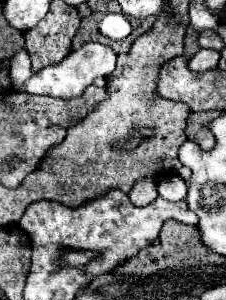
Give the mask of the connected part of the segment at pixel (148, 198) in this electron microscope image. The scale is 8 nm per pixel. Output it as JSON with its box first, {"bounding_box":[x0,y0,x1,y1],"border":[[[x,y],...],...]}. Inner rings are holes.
{"bounding_box":[130,180,158,206],"border":[[[140,180],[132,192],[130,192],[130,200],[134,206],[146,206],[150,204],[154,198],[158,196],[158,190],[156,190],[156,180]]]}

